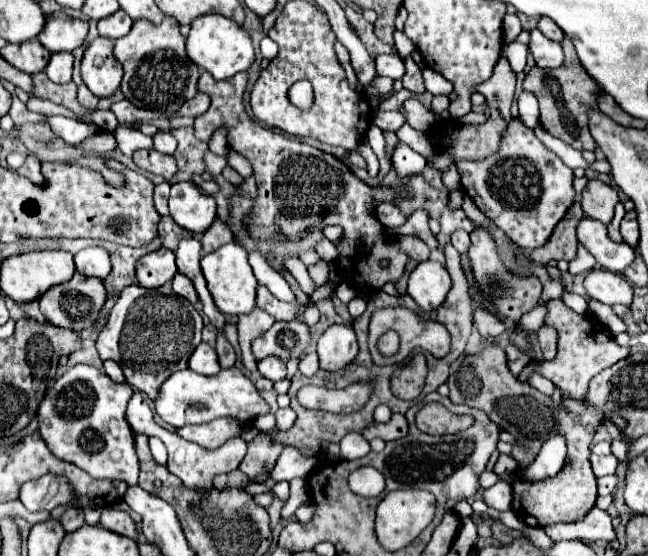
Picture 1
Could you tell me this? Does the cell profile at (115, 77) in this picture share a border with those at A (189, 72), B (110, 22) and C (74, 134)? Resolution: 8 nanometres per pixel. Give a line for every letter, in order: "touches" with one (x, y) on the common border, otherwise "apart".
A: touches (118, 63)
B: touches (106, 37)
C: apart

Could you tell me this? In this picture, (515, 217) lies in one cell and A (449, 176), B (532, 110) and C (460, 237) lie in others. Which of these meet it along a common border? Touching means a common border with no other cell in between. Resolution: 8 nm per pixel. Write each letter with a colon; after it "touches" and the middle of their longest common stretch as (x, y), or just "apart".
A: touches (459, 176)
B: touches (524, 124)
C: apart

